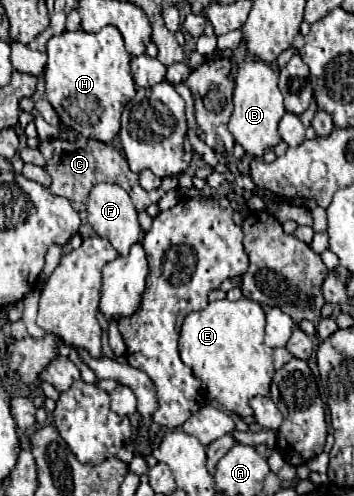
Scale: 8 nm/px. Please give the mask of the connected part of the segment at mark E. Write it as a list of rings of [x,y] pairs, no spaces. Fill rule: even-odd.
[[[242,297],[240,301],[212,301],[206,309],[190,313],[184,319],[180,333],[180,357],[200,379],[202,389],[208,393],[208,397],[216,399],[224,409],[236,413],[238,417],[252,415],[252,409],[248,405],[252,397],[270,393],[270,383],[274,377],[272,349],[264,343],[264,311],[256,301],[250,301],[246,297]]]

